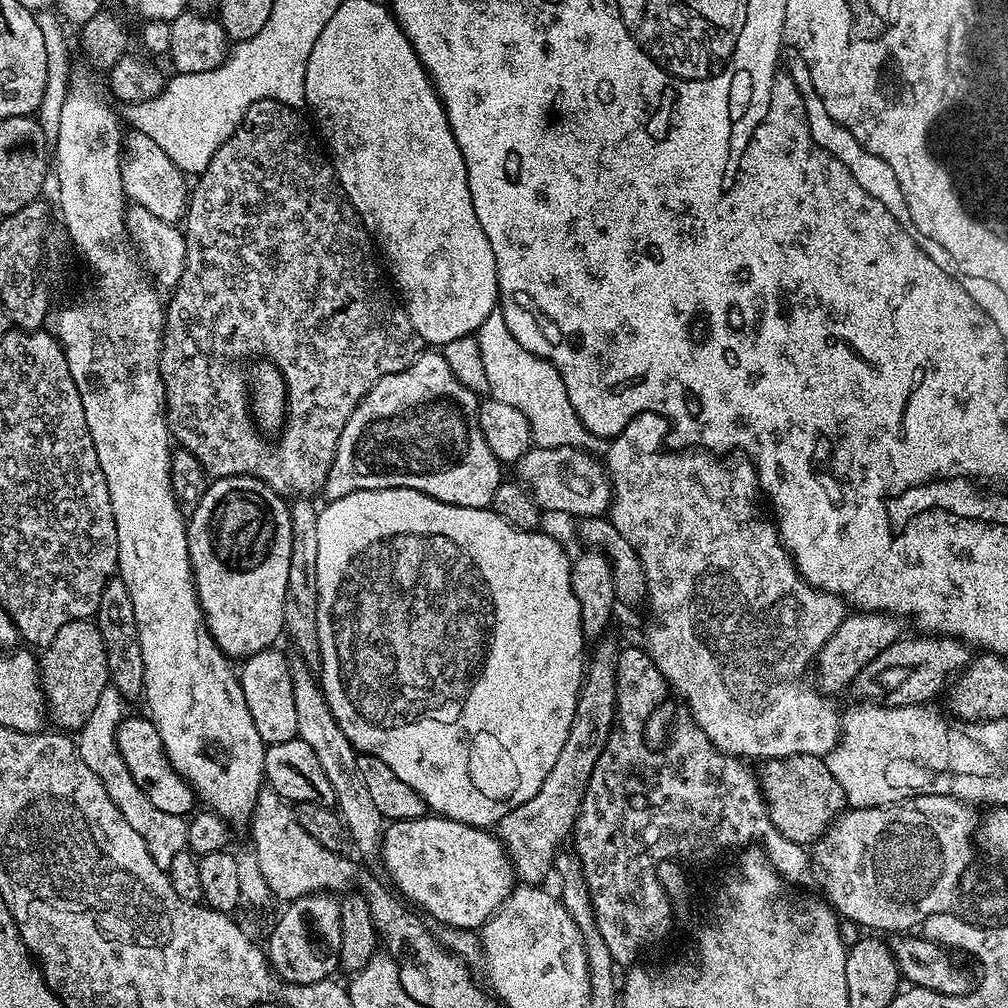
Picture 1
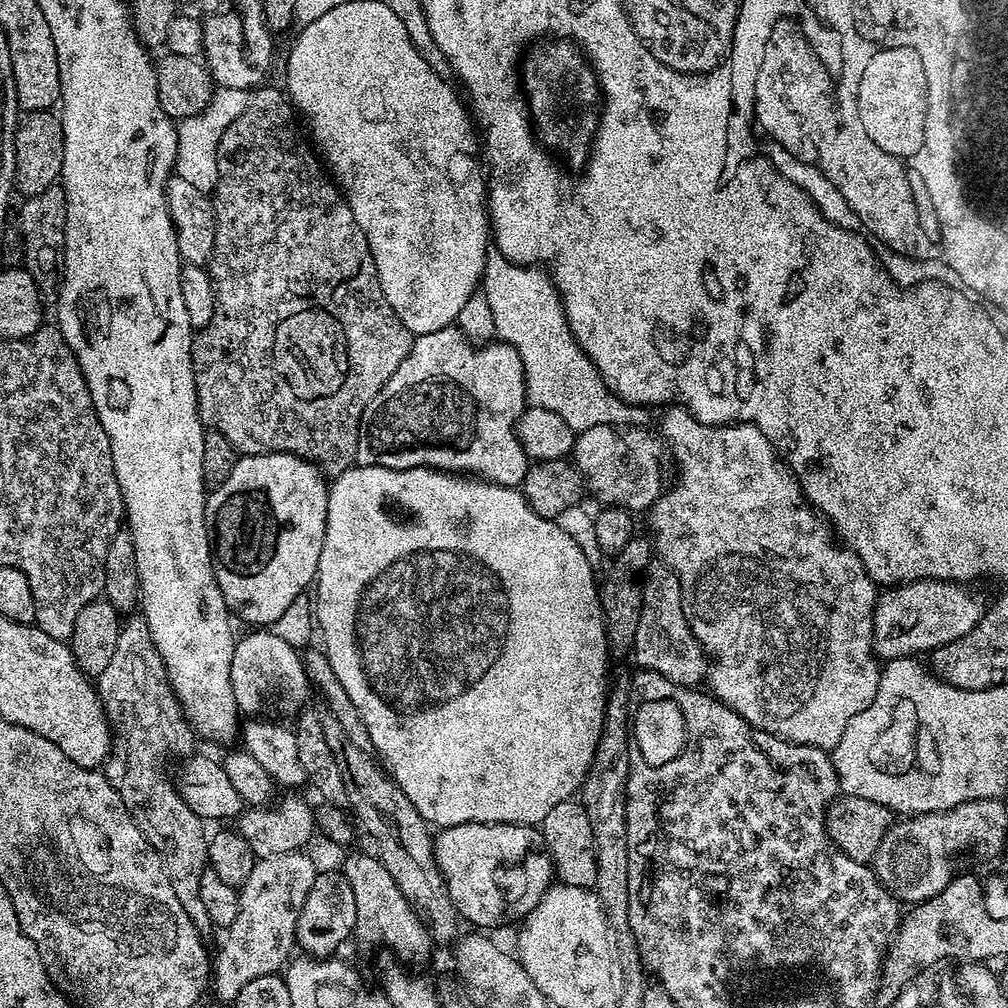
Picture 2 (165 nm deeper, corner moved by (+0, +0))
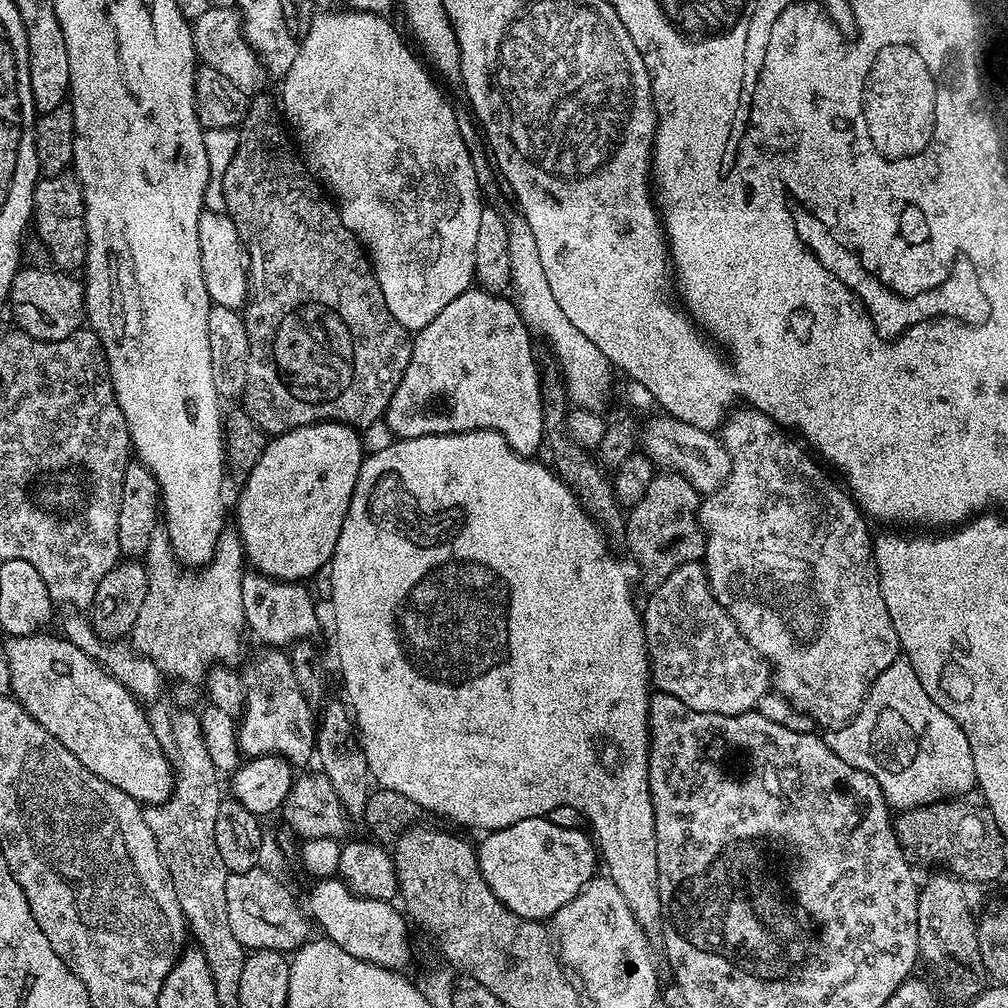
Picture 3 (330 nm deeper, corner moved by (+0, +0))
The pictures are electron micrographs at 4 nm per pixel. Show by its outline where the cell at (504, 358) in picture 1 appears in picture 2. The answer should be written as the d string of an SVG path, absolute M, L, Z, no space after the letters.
M489 251L484 263L482 293L490 306L495 335L518 352L524 371L527 403L552 410L562 416L576 434L590 430L590 426L648 426L653 423L649 409L642 404L628 404L617 398L600 377L599 370L580 349L568 320L560 296L552 284L552 277L540 266L515 264L502 253Z

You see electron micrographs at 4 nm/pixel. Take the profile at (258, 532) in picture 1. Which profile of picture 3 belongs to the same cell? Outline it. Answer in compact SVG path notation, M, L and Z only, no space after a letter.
M325 422L273 435L265 443L262 458L258 458L254 470L243 481L244 489L236 500L234 524L235 531L240 533L245 561L255 571L272 580L304 582L307 576L314 575L323 564L325 567L331 561L366 455L360 436L361 433L348 424Z

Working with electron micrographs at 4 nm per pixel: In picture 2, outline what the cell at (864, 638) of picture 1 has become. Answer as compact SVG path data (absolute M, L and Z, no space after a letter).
M916 580L912 584L888 586L879 593L874 618L872 619L872 650L881 661L897 660L903 656L919 657L919 652L930 654L935 648L946 646L962 634L970 634L974 630L986 608L971 592L971 587L955 580Z

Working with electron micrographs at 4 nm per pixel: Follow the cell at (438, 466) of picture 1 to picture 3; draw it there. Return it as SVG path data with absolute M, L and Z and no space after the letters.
M473 286L458 294L458 298L454 298L438 318L434 318L434 322L415 333L410 362L382 417L395 439L445 436L489 428L502 434L508 447L519 456L532 458L537 455L536 451L544 448L542 379L532 354L534 338L515 303L504 299L503 295L492 295L479 286Z

